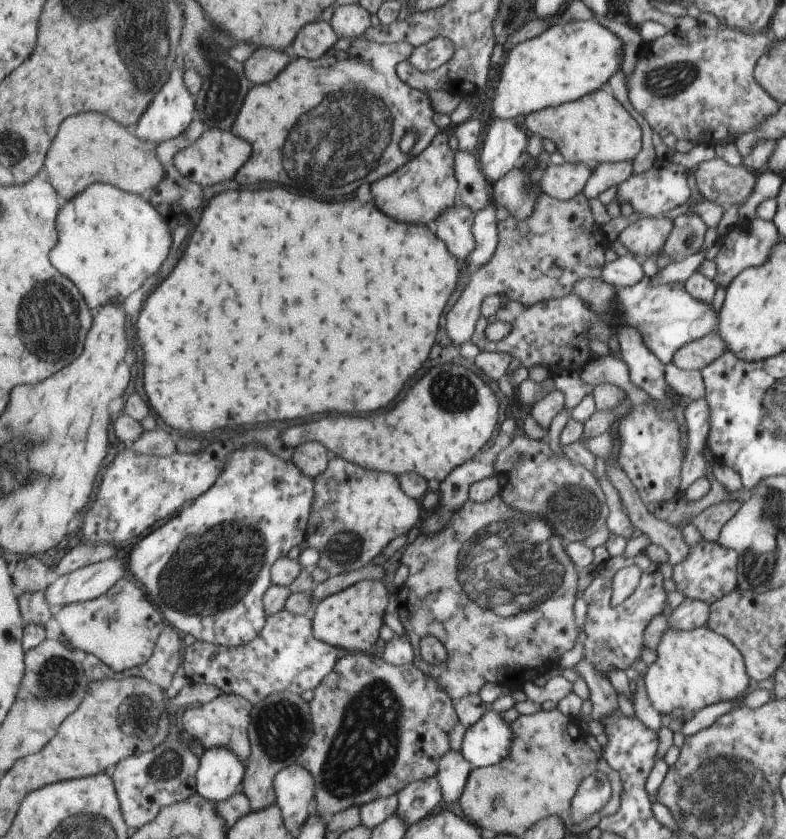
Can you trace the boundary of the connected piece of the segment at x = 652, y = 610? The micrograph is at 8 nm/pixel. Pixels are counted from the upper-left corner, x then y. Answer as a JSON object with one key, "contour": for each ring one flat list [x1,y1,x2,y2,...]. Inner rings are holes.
{"contour":[[644,552,636,556,611,557,596,568,596,574,590,586,583,590,582,598,586,602,587,614,585,622,586,640,584,641,584,657,586,662,592,662,598,672,608,675,608,670,618,668,626,670,631,667,636,660,640,660,640,652,644,648,644,630,650,620,656,618,665,609,668,600,664,590,664,579,658,565,654,564],[632,565,638,566,641,570,641,577,636,590,618,606,611,602,612,581,614,575,621,568]]}

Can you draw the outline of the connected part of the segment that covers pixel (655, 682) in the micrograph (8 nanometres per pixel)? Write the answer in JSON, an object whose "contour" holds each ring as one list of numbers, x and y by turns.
{"contour":[[707,625,690,631,668,627,656,651,656,662,649,666,641,681,652,706,661,715,671,714,676,708,698,712,712,704,738,700,744,694,744,686,748,690,748,684,752,684,741,650,728,637,720,636]]}

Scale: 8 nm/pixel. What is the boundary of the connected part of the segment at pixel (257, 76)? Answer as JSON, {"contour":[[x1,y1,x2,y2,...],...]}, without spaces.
{"contour":[[262,48,245,62,246,76,256,85,270,84,294,61,295,58,288,56,285,50,278,52,272,48]]}

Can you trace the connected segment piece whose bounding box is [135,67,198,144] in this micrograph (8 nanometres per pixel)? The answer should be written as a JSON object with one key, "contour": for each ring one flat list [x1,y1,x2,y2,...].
{"contour":[[188,67,176,68,162,90,156,95,156,100,150,104,148,112,142,116,142,120,138,122,135,130,142,140,152,140,159,144,165,143,166,140,177,139,189,130,192,123,198,117,198,98,194,96,194,92,186,84,186,71]]}

